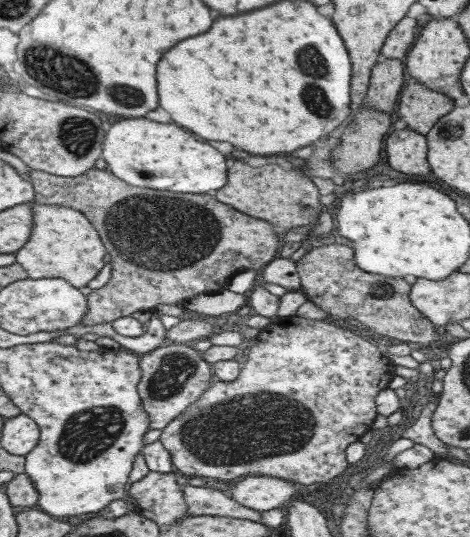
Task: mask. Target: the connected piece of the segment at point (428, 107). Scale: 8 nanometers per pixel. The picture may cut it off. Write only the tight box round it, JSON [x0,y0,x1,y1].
[397,79,453,135]

